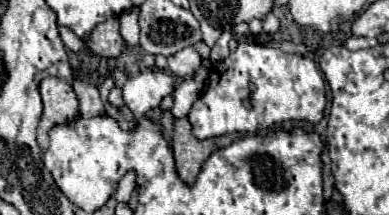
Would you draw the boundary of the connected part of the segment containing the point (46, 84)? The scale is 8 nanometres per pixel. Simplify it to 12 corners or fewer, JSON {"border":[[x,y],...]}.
{"border":[[59,78],[41,80],[43,116],[37,128],[41,150],[49,130],[73,124],[79,102],[73,88]]}

